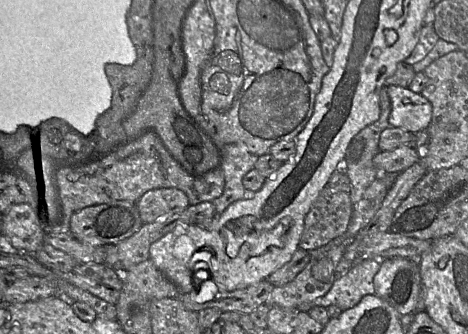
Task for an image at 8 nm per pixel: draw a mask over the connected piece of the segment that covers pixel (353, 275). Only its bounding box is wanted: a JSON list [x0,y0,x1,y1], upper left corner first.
[296,259,381,312]

